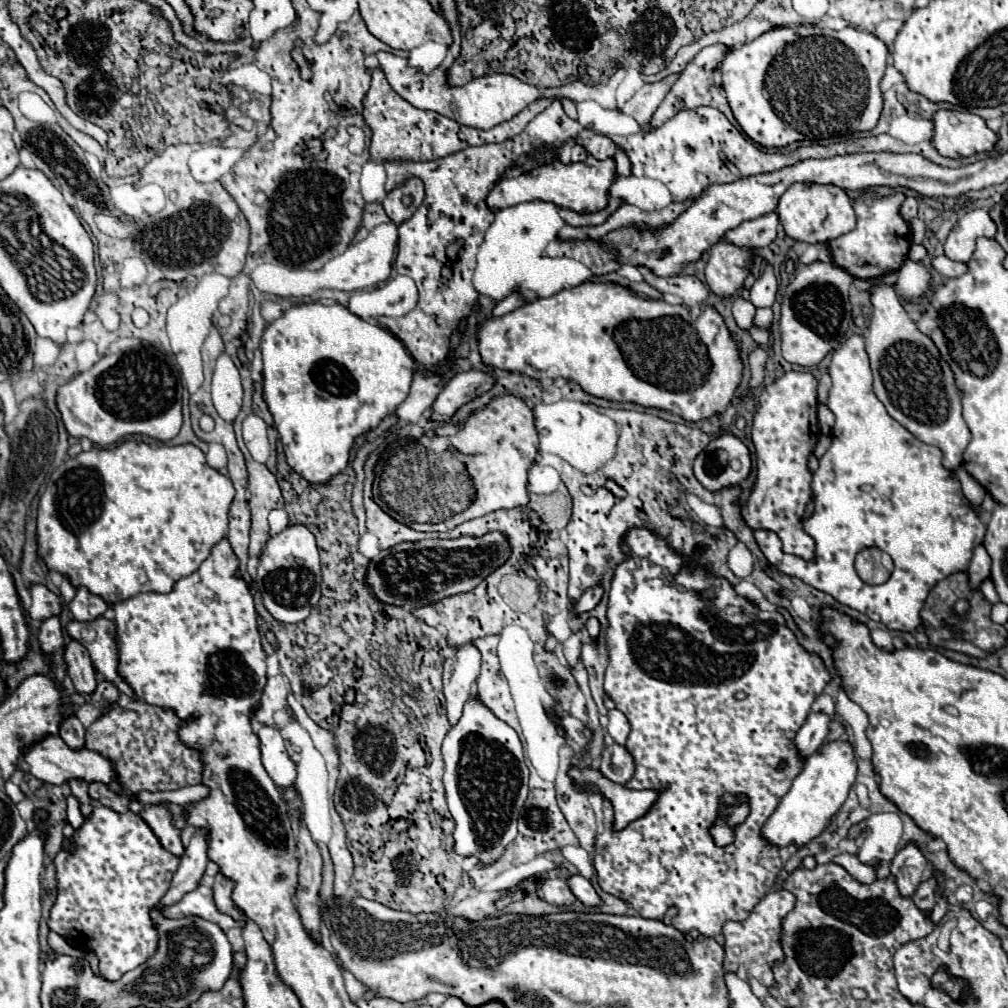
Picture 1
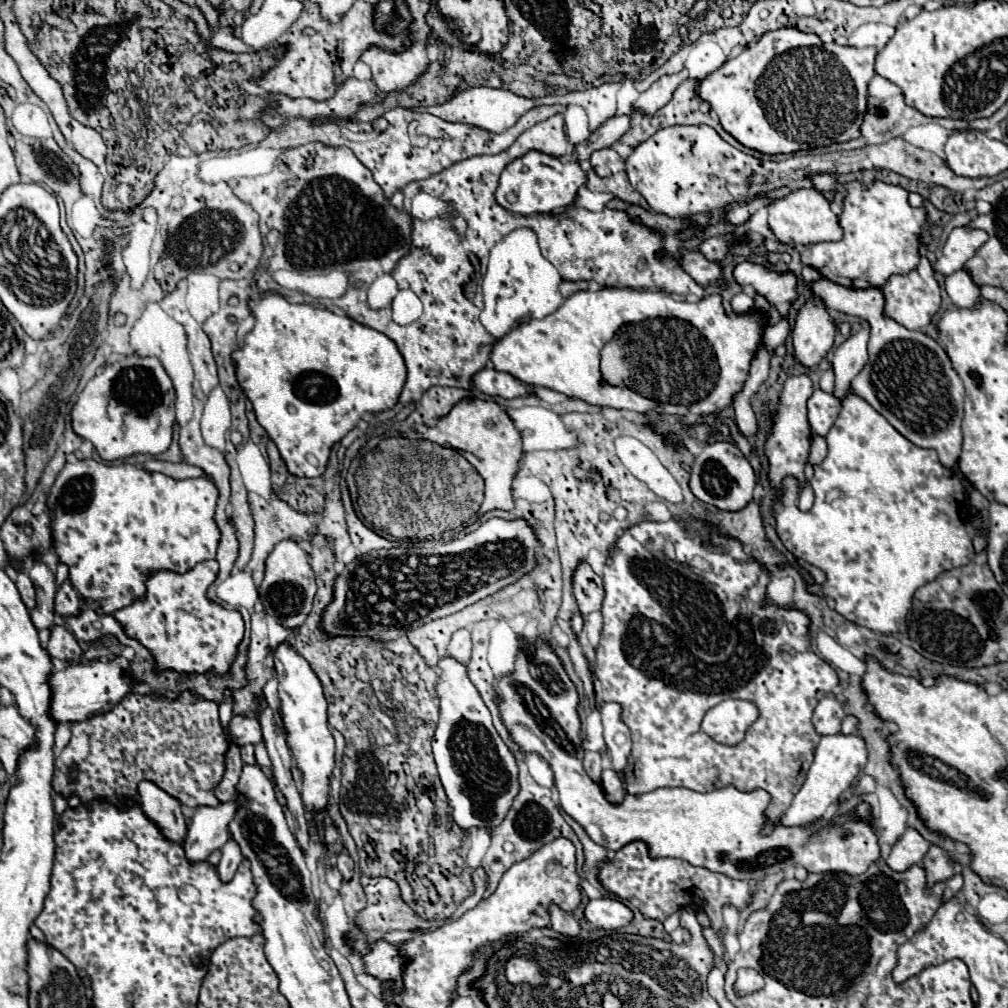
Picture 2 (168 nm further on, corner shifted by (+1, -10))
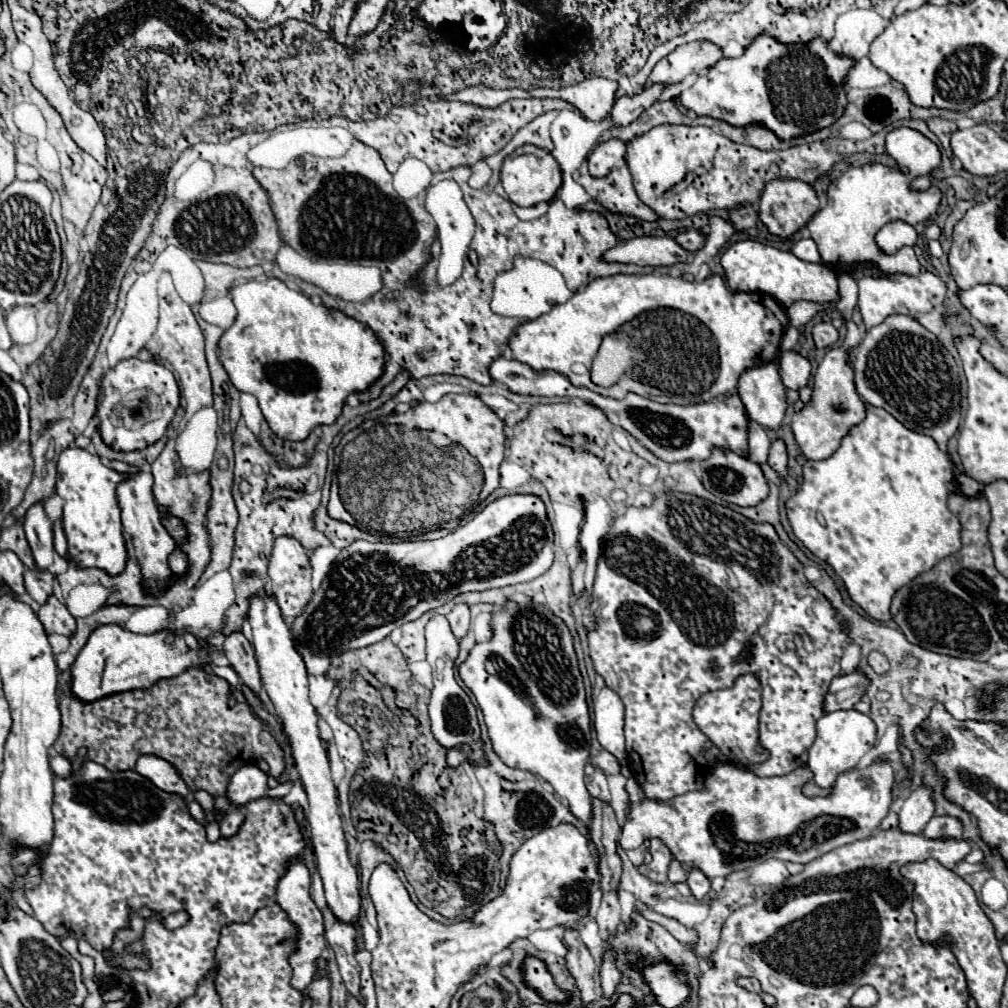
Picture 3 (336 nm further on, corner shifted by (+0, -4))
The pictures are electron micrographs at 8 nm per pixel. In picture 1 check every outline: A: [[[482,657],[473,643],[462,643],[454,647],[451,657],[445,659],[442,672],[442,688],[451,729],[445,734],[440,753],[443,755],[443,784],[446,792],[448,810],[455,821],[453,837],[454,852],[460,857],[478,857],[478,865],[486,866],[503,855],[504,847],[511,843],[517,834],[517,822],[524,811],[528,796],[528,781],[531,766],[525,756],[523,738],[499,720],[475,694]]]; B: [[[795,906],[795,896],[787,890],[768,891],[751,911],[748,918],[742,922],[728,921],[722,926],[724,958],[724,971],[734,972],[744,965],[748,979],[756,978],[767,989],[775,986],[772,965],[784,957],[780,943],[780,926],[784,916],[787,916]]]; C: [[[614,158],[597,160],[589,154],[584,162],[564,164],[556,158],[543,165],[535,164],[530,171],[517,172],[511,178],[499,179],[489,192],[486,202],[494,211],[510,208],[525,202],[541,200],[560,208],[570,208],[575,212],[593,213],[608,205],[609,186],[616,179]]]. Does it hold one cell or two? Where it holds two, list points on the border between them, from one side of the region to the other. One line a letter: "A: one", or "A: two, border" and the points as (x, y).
A: two, border (474, 694), (463, 703), (459, 717), (453, 725)
B: one
C: one

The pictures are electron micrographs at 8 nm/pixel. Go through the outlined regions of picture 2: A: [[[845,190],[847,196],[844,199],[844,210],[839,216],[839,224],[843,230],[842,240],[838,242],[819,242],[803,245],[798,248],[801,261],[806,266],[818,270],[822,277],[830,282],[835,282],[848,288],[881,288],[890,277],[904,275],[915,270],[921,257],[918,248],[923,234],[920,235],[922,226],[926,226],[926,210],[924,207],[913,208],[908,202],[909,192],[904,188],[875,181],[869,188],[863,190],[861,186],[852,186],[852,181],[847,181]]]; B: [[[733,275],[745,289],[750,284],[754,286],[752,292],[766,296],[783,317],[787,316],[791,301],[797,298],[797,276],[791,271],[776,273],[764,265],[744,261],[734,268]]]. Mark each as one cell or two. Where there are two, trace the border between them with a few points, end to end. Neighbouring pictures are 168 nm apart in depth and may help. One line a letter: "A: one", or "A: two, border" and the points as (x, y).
A: one
B: one

